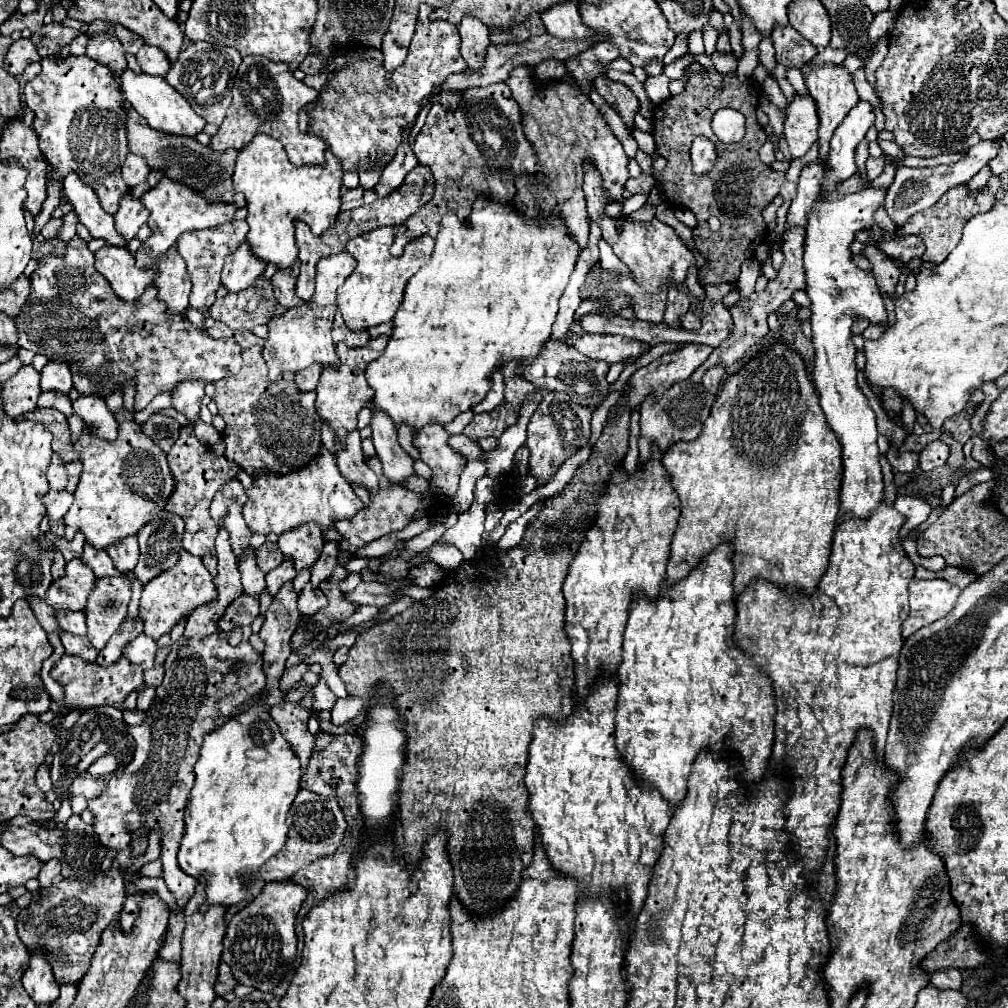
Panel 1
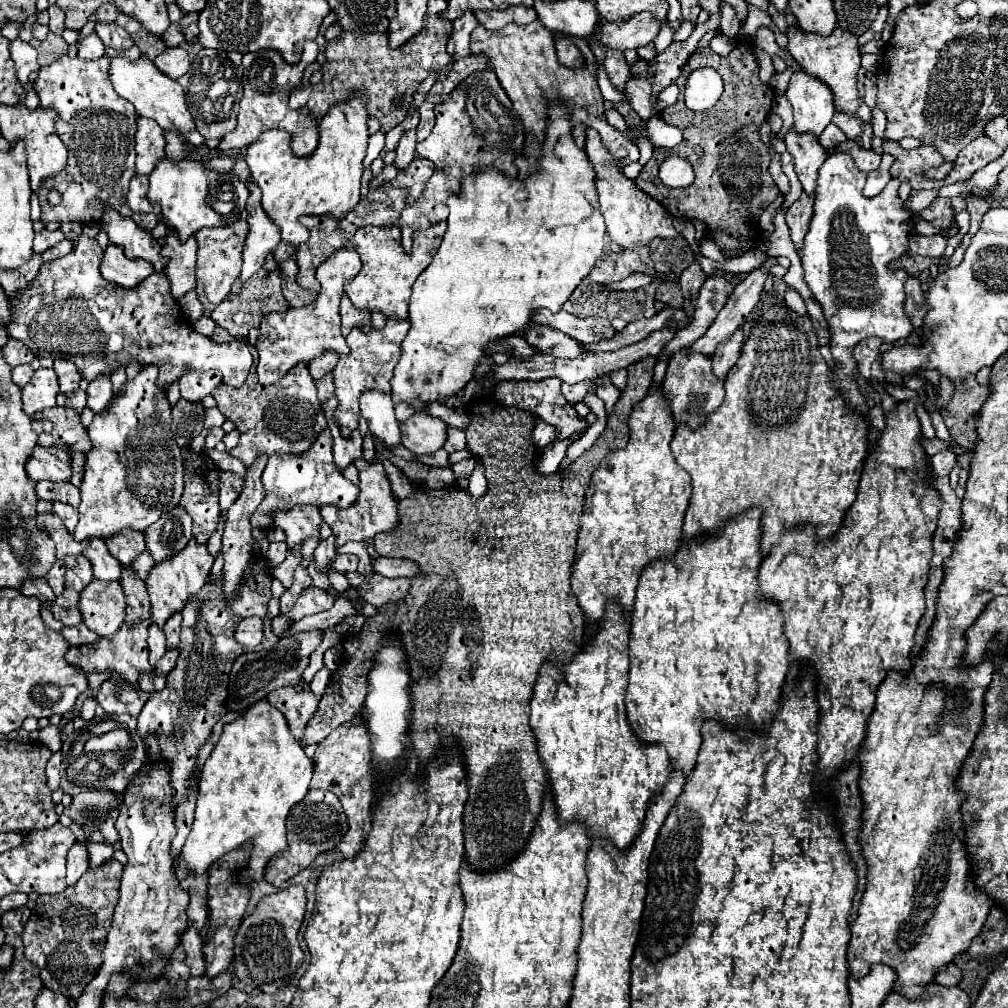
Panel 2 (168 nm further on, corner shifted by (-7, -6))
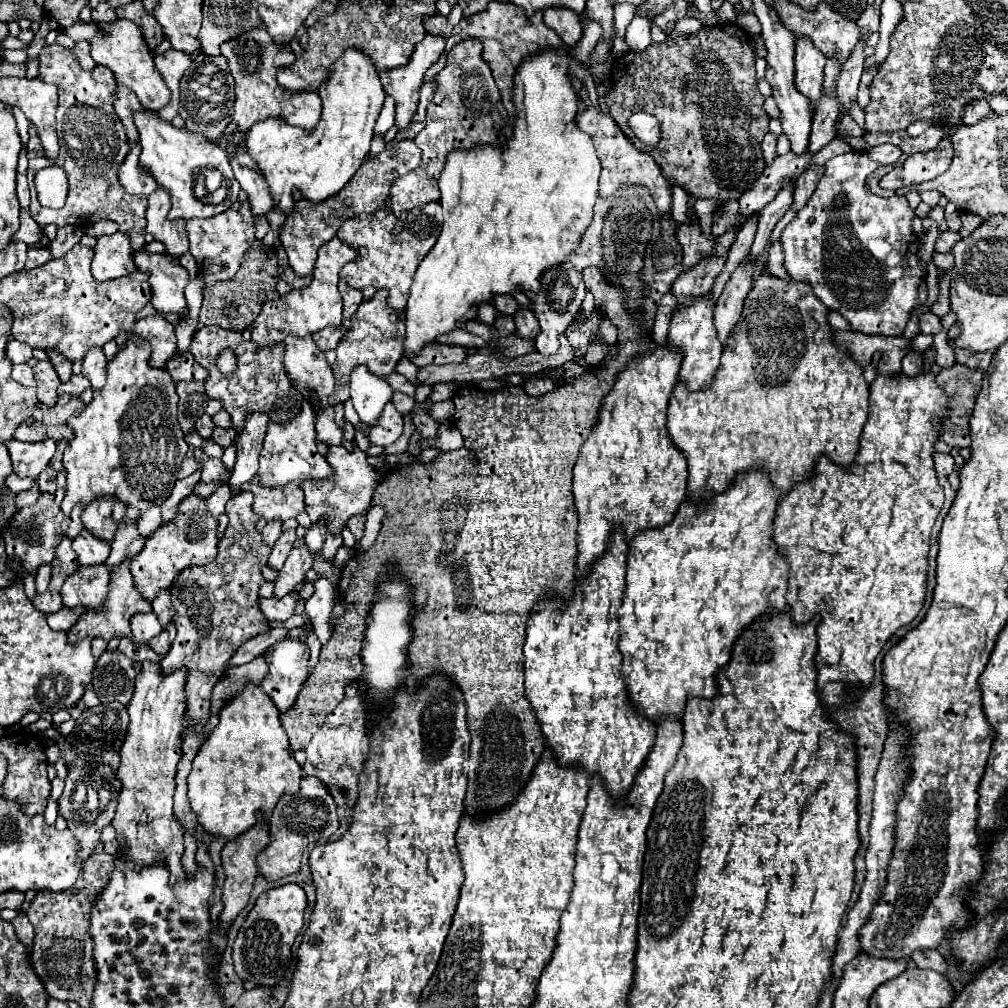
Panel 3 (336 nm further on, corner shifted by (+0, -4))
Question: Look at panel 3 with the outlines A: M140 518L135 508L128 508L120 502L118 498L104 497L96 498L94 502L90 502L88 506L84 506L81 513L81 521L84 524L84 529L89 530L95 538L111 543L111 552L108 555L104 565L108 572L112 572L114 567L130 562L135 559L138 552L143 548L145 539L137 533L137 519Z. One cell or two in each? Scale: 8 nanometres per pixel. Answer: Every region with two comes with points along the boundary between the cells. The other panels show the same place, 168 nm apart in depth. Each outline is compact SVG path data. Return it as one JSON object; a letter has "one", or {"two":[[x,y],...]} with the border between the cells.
{"A":{"two":[[126,507],[125,520],[116,529],[112,543]]}}

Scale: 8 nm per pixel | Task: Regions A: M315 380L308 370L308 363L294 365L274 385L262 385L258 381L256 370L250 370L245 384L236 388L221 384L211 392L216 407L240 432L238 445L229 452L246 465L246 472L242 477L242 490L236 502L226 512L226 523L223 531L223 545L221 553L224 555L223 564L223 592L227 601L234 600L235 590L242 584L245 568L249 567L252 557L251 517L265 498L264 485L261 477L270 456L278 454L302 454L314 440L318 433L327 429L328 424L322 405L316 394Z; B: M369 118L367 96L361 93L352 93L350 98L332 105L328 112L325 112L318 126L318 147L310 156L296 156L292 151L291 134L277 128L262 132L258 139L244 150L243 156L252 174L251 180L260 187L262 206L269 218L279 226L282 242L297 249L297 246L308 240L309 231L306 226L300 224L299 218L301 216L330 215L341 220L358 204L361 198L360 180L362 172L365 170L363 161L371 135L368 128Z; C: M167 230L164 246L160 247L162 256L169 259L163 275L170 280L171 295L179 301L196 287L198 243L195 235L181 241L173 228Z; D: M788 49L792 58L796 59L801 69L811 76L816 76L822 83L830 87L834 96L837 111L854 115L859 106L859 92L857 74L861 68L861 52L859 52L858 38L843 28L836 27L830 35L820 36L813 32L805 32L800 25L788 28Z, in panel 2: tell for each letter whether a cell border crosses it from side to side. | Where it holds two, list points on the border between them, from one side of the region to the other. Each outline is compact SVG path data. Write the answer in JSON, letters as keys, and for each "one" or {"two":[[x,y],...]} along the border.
{"A":{"two":[[268,457],[261,452],[246,466]]},"B":"one","C":"one","D":"one"}

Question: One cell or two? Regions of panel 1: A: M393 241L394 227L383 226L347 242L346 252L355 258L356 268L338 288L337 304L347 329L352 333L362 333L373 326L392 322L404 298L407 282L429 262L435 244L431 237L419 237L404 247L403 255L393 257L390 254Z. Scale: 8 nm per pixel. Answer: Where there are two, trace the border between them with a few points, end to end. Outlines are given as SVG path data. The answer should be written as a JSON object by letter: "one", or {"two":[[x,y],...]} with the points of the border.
{"A":"one"}

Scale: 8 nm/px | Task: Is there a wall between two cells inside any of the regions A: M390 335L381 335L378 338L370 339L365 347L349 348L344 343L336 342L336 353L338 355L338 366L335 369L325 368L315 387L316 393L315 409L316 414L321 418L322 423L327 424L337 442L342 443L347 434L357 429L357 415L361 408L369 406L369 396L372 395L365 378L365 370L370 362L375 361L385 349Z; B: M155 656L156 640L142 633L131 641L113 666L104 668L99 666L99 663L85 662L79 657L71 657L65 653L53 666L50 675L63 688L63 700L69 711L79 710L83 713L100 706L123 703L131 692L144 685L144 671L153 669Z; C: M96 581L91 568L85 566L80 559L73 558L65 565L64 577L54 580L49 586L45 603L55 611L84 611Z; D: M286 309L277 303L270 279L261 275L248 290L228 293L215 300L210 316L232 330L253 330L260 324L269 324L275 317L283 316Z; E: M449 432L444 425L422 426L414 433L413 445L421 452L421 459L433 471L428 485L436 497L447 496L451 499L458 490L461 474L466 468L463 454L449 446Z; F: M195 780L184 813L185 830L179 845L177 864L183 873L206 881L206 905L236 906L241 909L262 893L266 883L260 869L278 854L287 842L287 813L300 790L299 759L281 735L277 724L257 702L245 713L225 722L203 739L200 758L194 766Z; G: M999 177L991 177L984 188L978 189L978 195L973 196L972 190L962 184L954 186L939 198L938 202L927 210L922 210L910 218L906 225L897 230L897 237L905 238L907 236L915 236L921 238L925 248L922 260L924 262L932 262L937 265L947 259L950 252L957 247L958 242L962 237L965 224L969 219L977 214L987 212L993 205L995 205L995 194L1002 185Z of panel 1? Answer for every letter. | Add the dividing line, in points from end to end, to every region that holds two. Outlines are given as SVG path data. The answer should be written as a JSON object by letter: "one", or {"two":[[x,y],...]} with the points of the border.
{"A":"one","B":{"two":[[122,655],[133,663],[144,670]]},"C":"one","D":"one","E":"one","F":"one","G":"one"}

